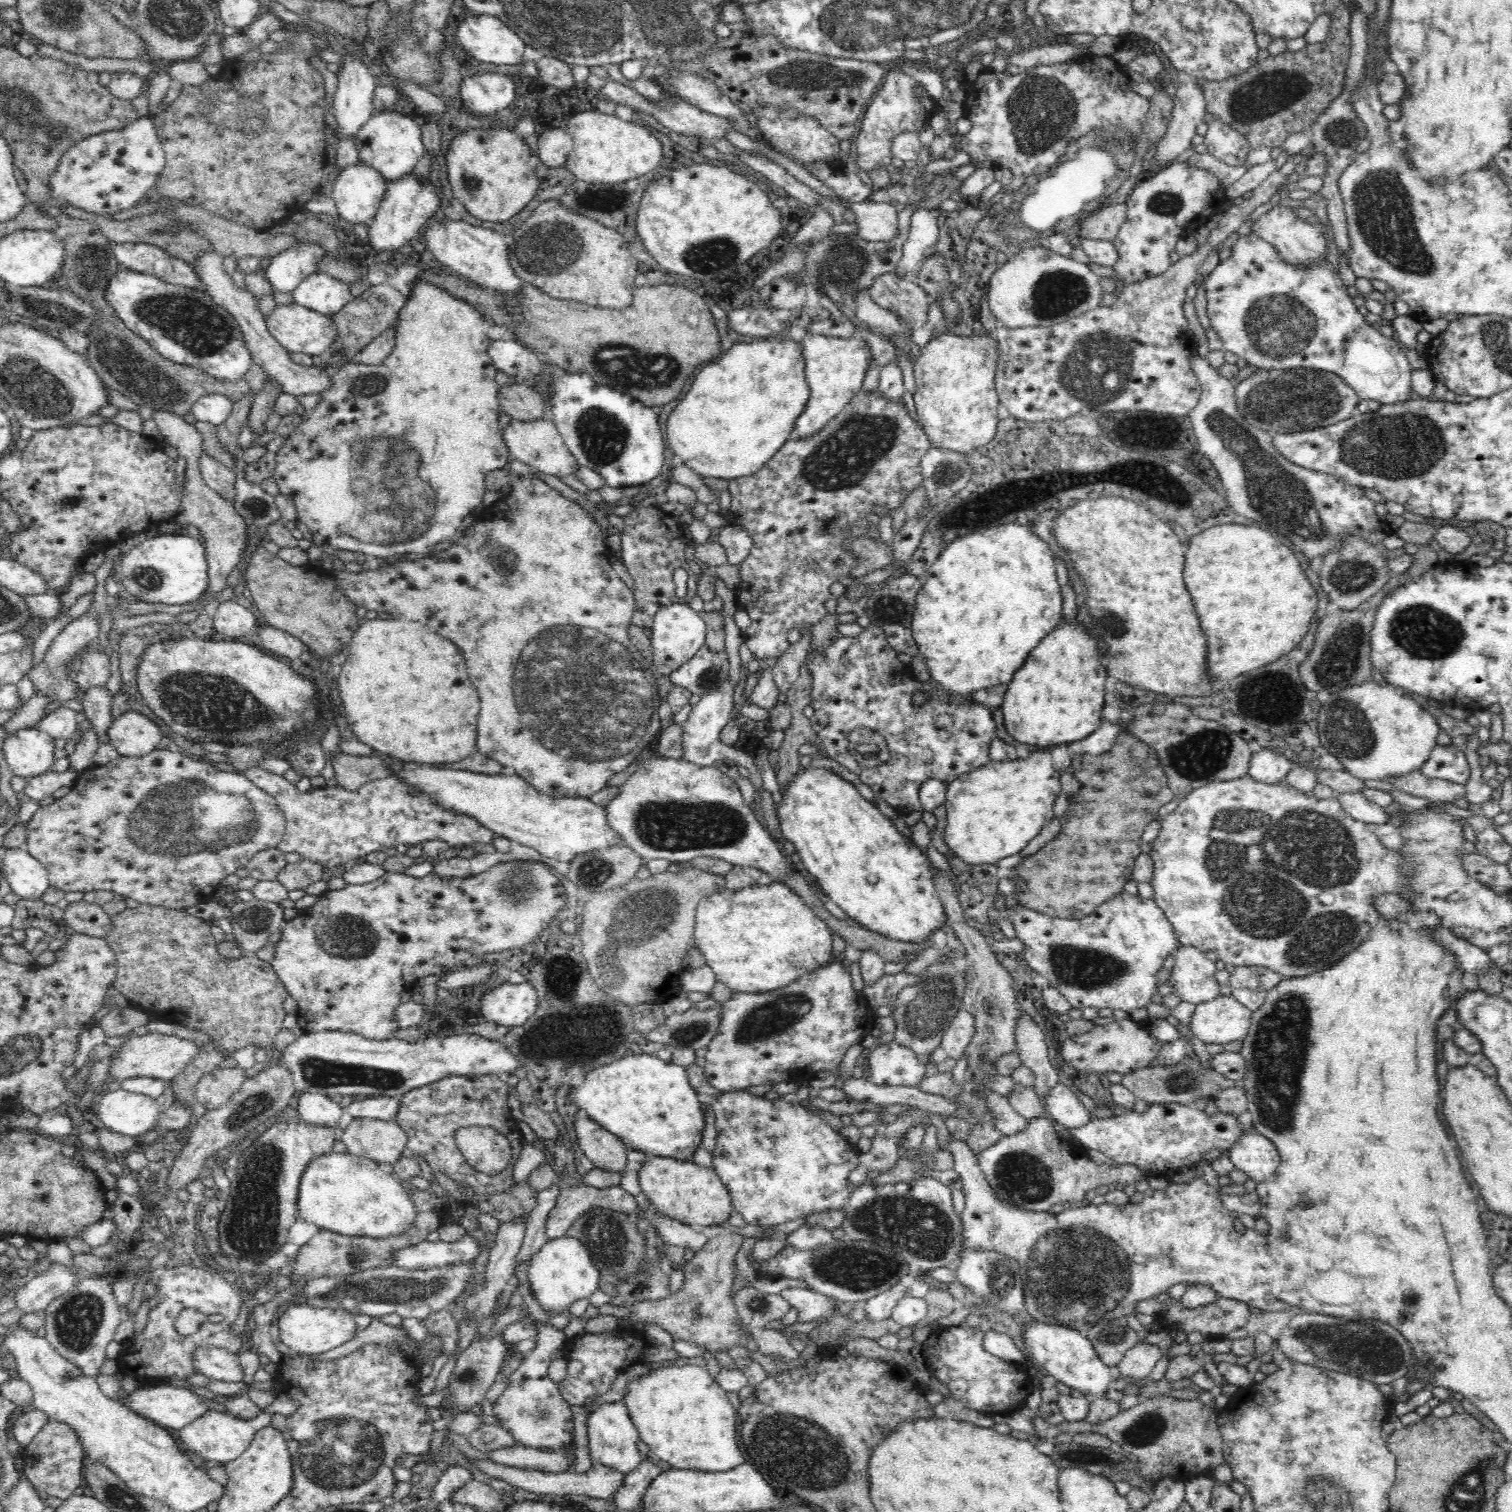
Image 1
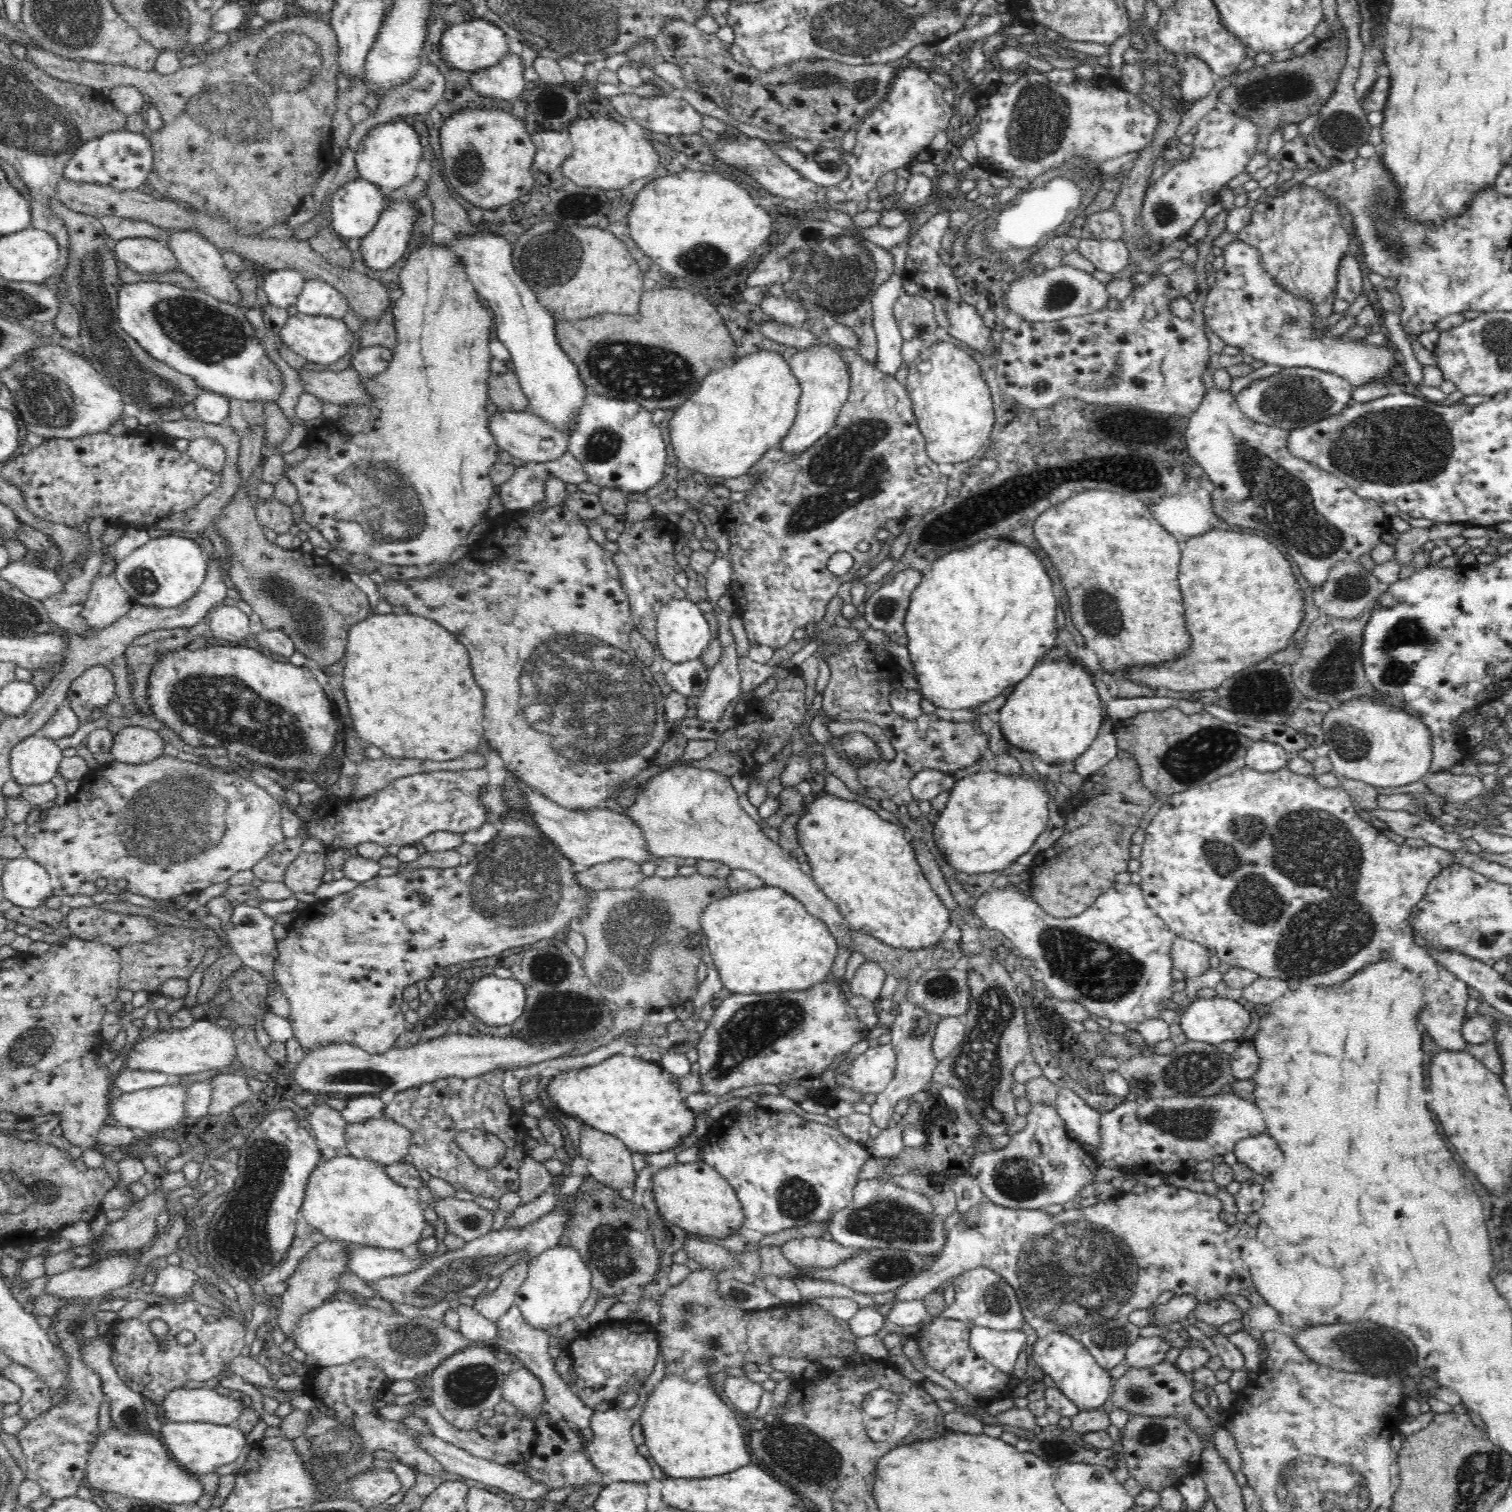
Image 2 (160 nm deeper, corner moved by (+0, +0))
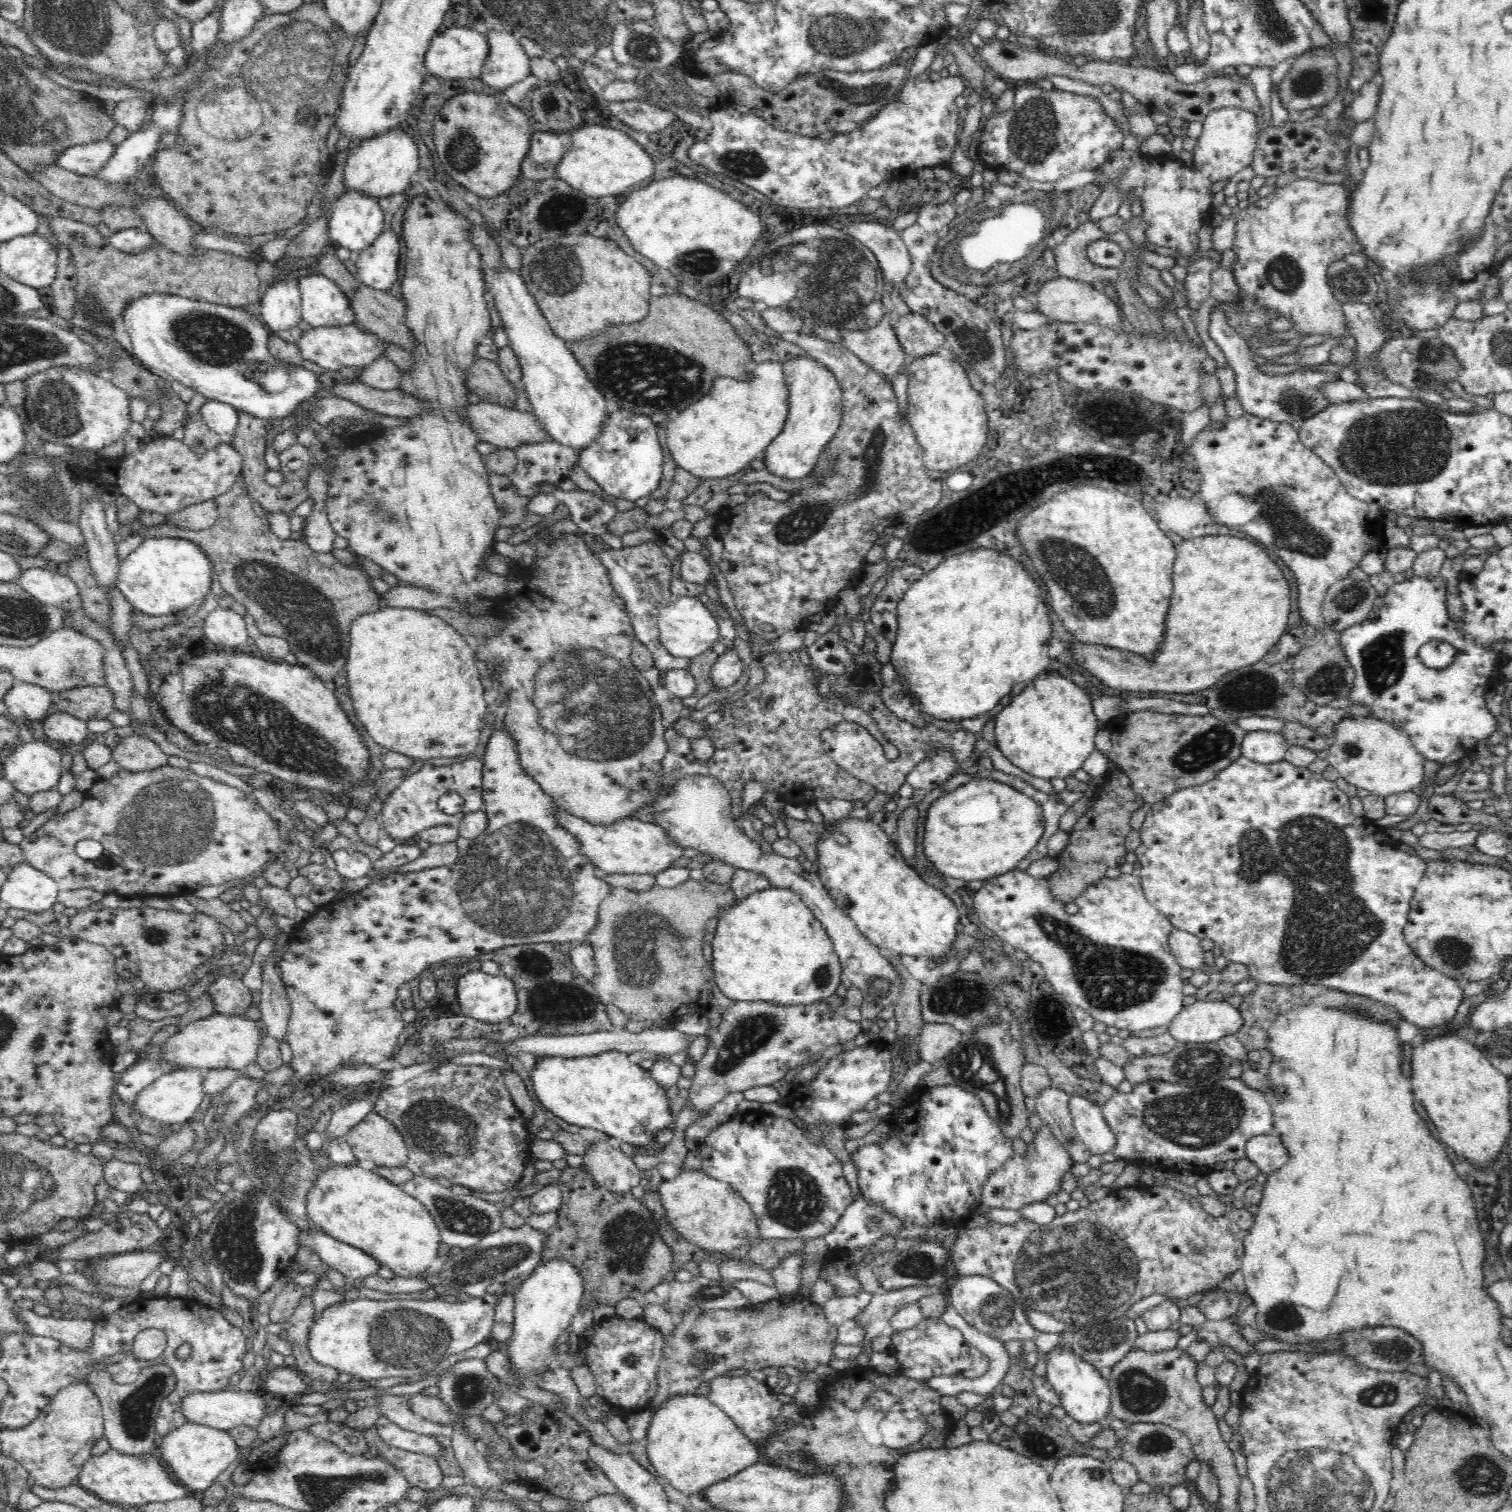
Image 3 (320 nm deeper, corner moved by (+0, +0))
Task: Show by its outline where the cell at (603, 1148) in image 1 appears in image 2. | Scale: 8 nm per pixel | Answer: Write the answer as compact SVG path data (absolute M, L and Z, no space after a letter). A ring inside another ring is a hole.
M586 1127L580 1132L579 1152L580 1156L586 1160L589 1176L594 1177L599 1183L617 1191L635 1186L636 1171L632 1165L633 1152L617 1136Z

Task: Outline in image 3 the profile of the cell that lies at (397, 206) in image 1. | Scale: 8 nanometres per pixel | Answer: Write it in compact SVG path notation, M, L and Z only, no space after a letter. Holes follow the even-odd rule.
M389 224L374 244L354 256L358 280L376 290L389 290L398 280L400 242L388 228Z

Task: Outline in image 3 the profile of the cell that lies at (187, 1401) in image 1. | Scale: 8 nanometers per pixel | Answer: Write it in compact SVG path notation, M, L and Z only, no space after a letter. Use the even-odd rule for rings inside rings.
M252 1391L192 1392L182 1400L182 1415L189 1423L203 1424L220 1431L242 1426L257 1429L266 1415L266 1400L264 1395Z

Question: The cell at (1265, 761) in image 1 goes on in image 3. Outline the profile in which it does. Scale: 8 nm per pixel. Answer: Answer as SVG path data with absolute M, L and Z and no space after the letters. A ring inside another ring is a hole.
M1254 730L1245 734L1241 752L1245 758L1258 763L1278 763L1285 760L1289 745L1280 732Z

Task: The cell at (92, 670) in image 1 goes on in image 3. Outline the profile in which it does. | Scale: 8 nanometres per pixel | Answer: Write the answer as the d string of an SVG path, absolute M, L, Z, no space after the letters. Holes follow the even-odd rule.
M82 686L60 692L53 707L55 712L68 712L80 720L108 718L115 708L113 692L107 686Z

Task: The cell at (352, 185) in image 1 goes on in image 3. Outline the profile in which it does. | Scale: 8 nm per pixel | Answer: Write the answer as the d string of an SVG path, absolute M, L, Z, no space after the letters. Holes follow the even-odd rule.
M352 190L342 196L341 199L335 201L331 211L328 236L332 245L348 248L355 256L362 250L366 250L370 244L374 244L374 240L384 232L387 226L385 212L380 208L378 198L366 196L363 192Z

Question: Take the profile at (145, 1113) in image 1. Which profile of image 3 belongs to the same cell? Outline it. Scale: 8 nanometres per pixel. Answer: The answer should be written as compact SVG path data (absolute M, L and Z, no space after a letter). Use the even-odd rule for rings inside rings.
M174 1067L172 1072L164 1073L153 1084L144 1088L131 1110L138 1111L140 1115L144 1115L148 1119L154 1119L170 1126L172 1124L188 1122L196 1115L198 1109L200 1109L200 1104L205 1096L203 1090L205 1073L205 1069Z

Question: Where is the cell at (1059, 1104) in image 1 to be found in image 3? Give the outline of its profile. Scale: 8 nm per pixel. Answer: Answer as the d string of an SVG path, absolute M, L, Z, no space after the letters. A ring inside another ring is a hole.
M1070 1098L1069 1110L1077 1137L1088 1147L1092 1154L1112 1152L1116 1146L1116 1135L1110 1129L1100 1107L1088 1098Z

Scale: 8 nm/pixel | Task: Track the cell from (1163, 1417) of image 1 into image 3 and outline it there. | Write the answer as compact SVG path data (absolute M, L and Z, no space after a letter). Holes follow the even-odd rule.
M1132 1423L1126 1432L1126 1444L1122 1459L1130 1462L1137 1471L1139 1480L1161 1488L1165 1484L1172 1487L1185 1480L1185 1471L1196 1457L1192 1442L1177 1429L1162 1423Z

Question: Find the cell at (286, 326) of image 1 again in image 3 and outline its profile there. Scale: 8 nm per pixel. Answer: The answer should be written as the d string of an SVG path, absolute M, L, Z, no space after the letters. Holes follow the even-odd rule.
M356 324L322 326L322 328L311 328L303 332L302 338L298 340L298 347L304 360L315 362L322 368L331 372L338 372L342 368L366 368L386 356L387 341L381 339L377 334L364 331Z

